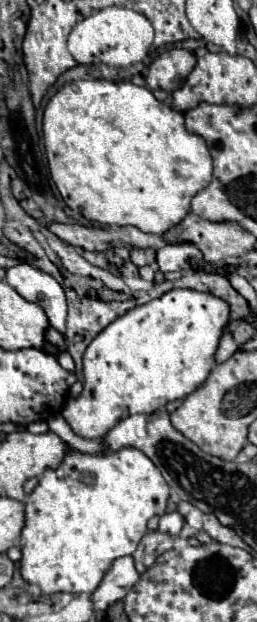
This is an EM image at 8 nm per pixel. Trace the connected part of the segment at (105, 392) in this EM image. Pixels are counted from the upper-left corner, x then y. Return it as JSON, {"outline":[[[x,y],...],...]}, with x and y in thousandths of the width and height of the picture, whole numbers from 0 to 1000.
{"outline":[[[681,463],[634,476],[510,495],[494,505],[440,514],[323,569],[323,630],[307,640],[268,640],[245,669],[323,704],[401,704],[463,675],[510,666],[588,666],[626,659],[665,643],[704,643],[790,621],[829,585],[852,543],[891,518],[891,489],[844,476]]]}

